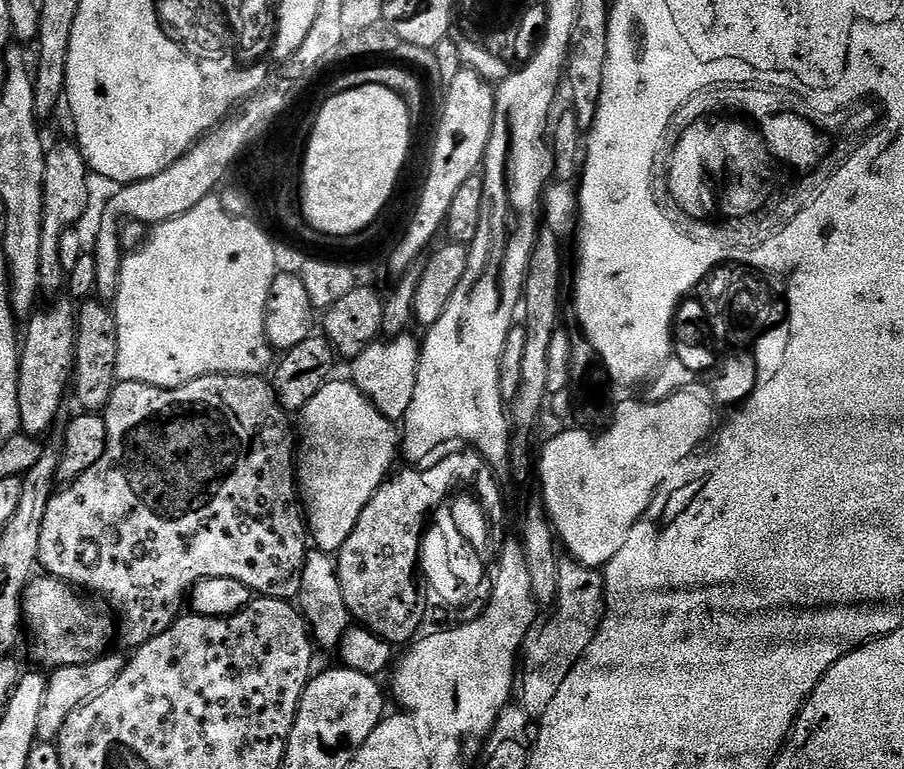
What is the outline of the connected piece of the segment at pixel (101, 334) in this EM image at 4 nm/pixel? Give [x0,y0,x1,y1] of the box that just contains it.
[73,298,118,410]

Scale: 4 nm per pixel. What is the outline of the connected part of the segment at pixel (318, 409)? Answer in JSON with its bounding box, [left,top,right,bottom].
[294,379,402,554]

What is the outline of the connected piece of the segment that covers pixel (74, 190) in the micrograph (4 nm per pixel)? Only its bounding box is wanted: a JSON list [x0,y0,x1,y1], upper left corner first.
[39,142,89,295]

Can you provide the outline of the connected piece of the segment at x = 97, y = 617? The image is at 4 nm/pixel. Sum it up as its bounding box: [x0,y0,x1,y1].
[24,575,118,670]

